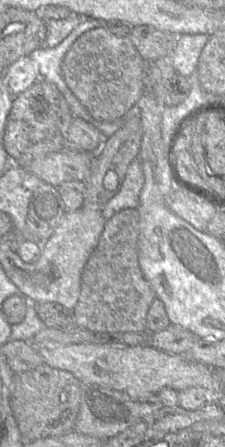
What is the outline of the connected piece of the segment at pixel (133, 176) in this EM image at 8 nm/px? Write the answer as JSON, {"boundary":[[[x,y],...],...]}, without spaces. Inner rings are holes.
{"boundary":[[[136,158],[127,169],[120,190],[103,206],[102,215],[104,219],[109,220],[114,214],[123,209],[138,208],[144,181],[141,163]]]}

